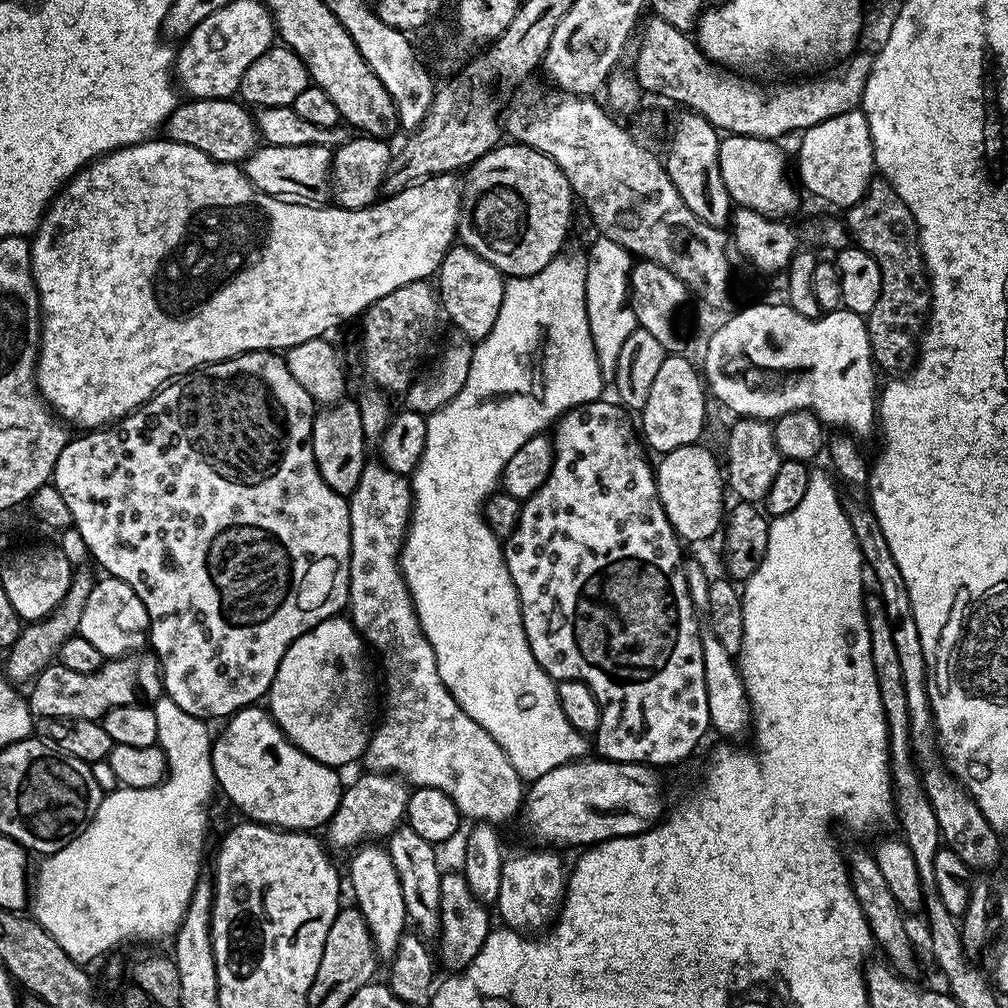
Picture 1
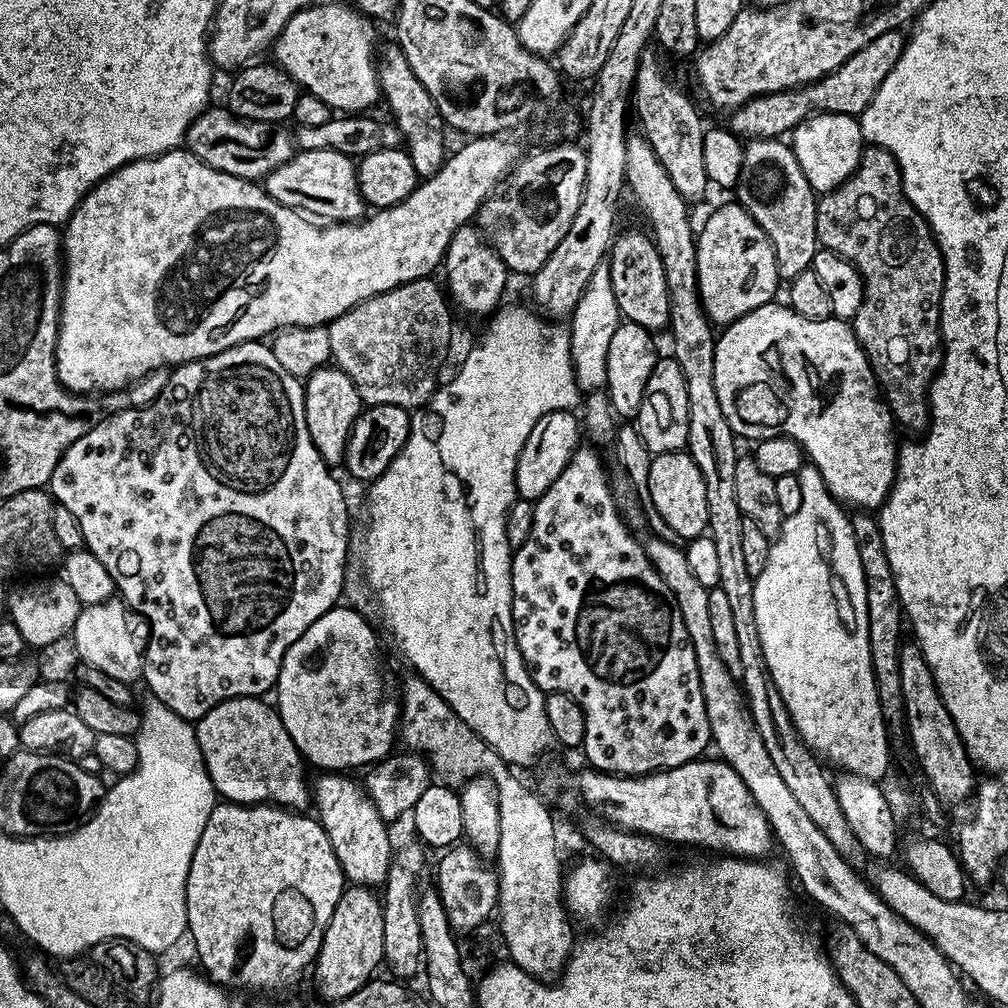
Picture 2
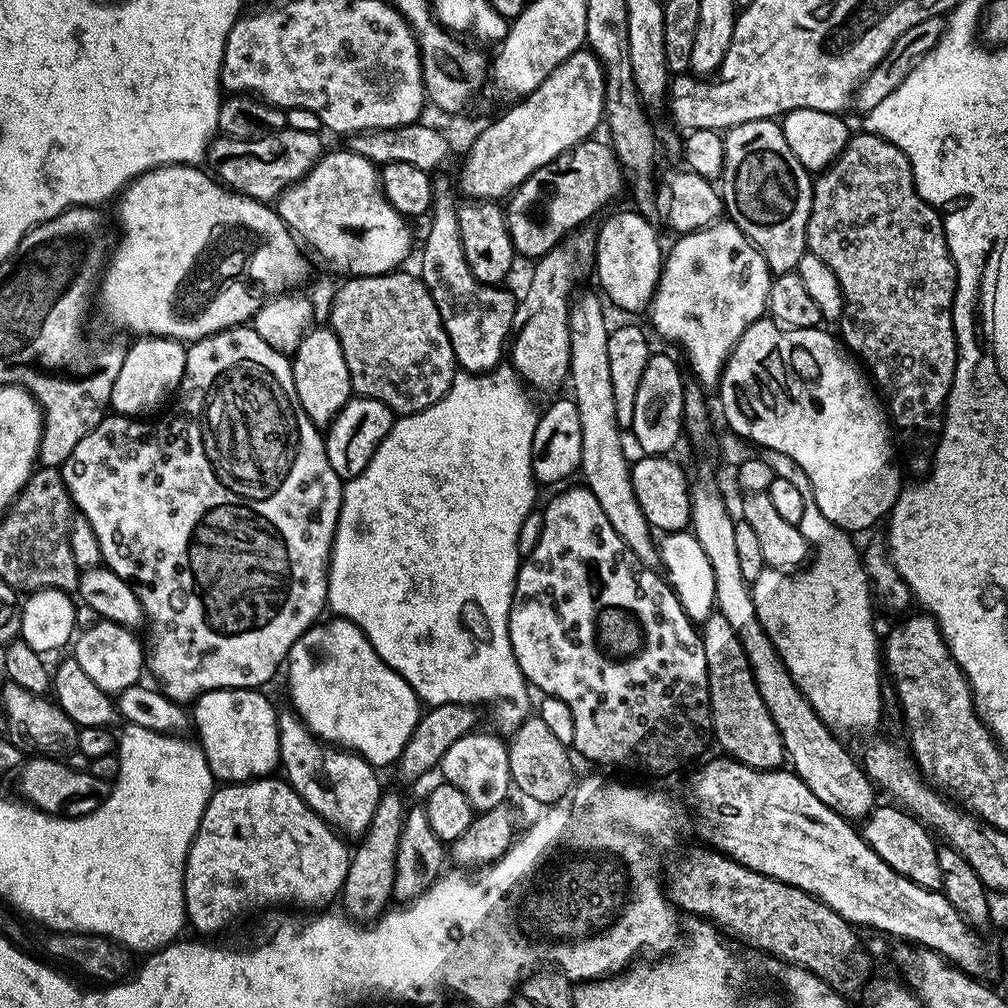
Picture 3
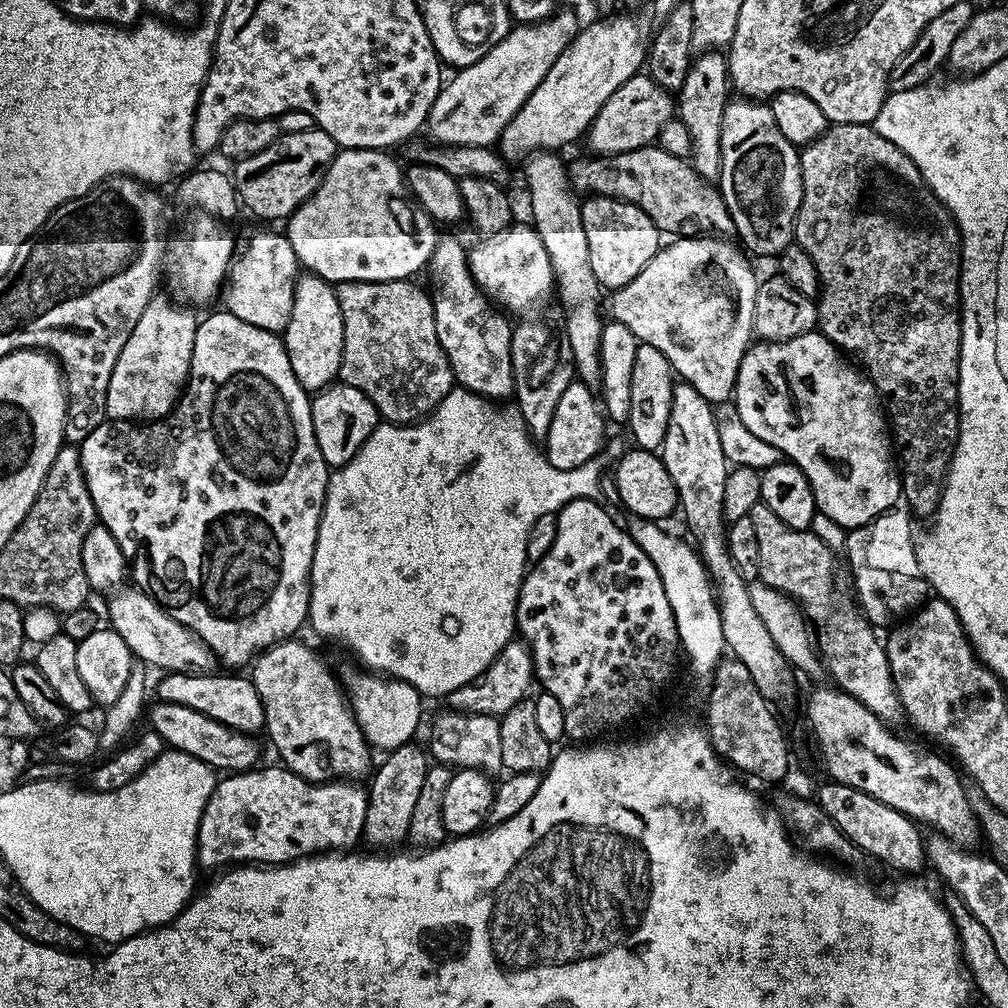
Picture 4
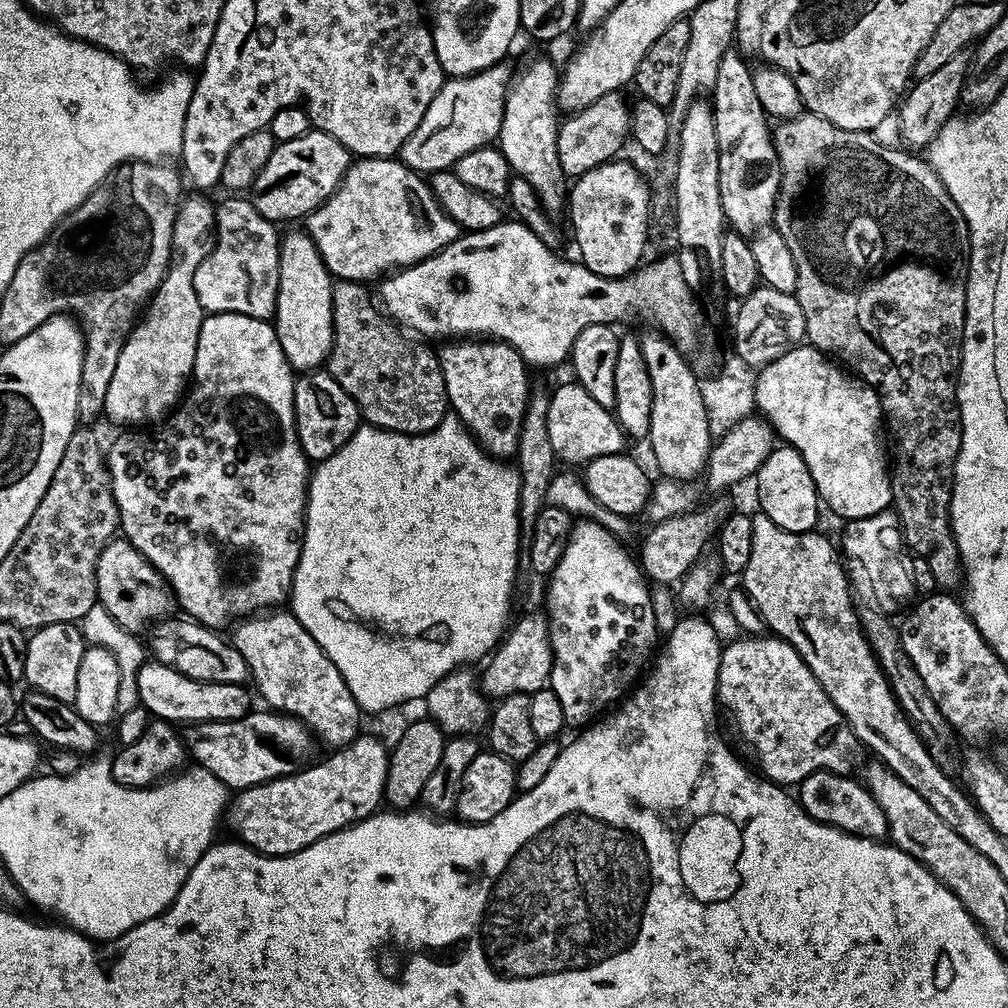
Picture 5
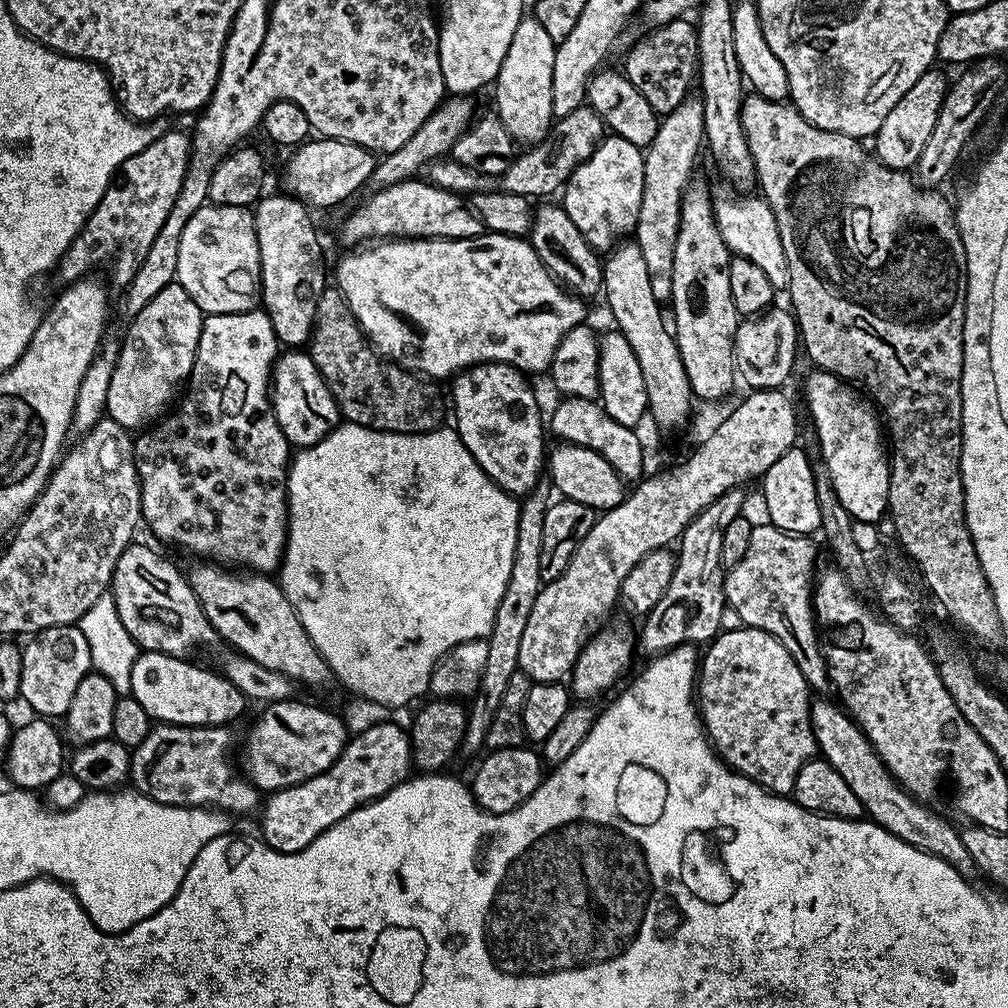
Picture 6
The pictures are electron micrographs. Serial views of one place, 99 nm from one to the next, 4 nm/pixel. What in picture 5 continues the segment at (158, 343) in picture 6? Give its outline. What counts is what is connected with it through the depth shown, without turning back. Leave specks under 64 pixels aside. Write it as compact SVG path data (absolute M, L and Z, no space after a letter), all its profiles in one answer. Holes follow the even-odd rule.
M192 195L196 196L189 200L188 197L181 199L176 210L172 231L172 258L168 262L168 271L164 273L164 281L152 293L152 299L148 301L136 327L122 346L122 354L118 354L118 366L114 366L114 378L110 378L110 390L106 390L104 416L116 424L124 424L120 426L152 426L163 421L179 405L192 374L198 350L198 334L206 315L194 290L194 270L202 266L216 244L216 208L204 197L207 195Z

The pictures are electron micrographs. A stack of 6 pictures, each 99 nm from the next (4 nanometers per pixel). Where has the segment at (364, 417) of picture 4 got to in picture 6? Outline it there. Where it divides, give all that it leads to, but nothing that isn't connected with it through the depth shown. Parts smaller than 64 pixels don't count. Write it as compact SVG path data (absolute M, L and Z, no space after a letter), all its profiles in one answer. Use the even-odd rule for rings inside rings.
M286 350L277 357L270 381L270 399L275 420L294 448L316 445L342 422L336 399L330 394L311 356L302 350Z

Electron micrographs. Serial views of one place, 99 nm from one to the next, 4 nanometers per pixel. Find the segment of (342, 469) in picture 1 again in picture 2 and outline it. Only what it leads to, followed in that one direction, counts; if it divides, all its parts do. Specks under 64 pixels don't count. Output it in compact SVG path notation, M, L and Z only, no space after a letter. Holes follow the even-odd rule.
M325 366L311 372L303 381L303 386L306 426L318 454L330 466L343 465L352 427L362 411L362 401L354 382L350 382L340 368Z

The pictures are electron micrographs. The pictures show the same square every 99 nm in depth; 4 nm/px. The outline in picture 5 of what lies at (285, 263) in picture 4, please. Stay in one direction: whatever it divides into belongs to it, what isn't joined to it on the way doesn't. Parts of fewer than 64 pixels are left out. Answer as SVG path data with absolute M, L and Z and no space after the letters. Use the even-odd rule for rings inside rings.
M228 198L224 205L216 208L216 244L212 248L212 252L202 262L202 266L198 266L198 270L194 270L194 290L198 294L198 302L204 307L205 313L214 312L233 312L234 314L242 314L250 318L258 318L259 320L271 321L276 314L276 295L278 294L278 270L280 269L280 242L281 233L276 233L277 225L271 220L262 218L262 214L258 214L258 210L252 205L251 199L248 198Z

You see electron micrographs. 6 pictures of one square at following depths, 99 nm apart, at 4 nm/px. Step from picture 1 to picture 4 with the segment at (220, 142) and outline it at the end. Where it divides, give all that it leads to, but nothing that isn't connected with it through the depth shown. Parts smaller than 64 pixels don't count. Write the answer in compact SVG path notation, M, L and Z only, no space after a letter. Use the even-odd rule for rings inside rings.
M313 126L305 132L285 132L266 150L258 150L245 160L235 161L236 172L231 173L239 203L244 204L260 220L287 221L318 190L330 162L336 157L338 146L330 134Z

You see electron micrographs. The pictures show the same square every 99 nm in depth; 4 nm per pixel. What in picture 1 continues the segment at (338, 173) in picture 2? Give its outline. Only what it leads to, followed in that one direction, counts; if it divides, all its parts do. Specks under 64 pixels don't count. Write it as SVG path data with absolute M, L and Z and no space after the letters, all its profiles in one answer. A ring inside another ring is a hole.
M265 143L246 161L246 175L252 185L271 196L293 202L324 202L332 192L333 149L326 145L276 146Z

